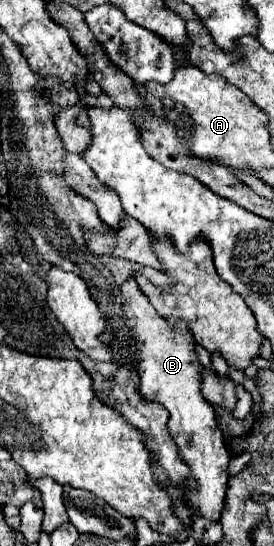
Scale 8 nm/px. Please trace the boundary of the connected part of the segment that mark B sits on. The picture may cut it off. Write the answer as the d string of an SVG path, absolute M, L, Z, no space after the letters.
M134 279L120 285L122 293L122 307L124 317L128 319L128 327L136 331L136 343L138 343L138 373L140 373L140 395L146 401L160 403L168 413L168 429L170 435L178 447L180 457L188 463L192 477L190 485L196 485L196 491L190 491L190 503L212 521L220 519L222 507L224 507L224 493L228 483L228 461L230 453L224 445L224 435L218 427L216 413L212 405L206 403L206 399L200 393L202 387L202 365L196 357L196 341L192 339L192 333L188 327L180 321L174 327L170 327L150 305L148 297L140 291L138 283Z

